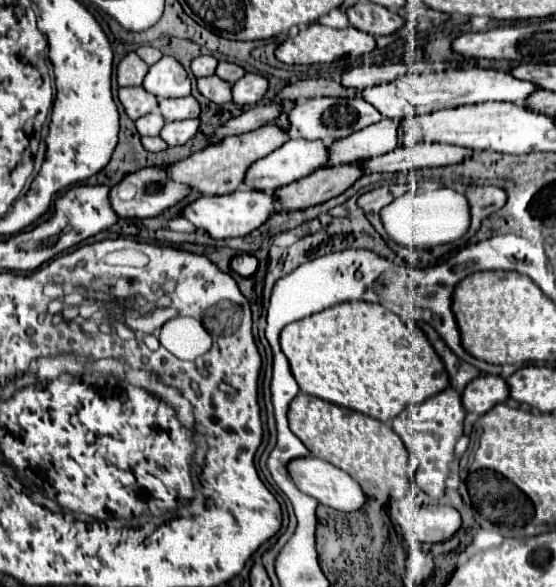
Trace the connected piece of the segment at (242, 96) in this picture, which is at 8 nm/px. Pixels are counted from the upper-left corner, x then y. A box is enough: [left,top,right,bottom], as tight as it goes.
[232,73,268,105]

